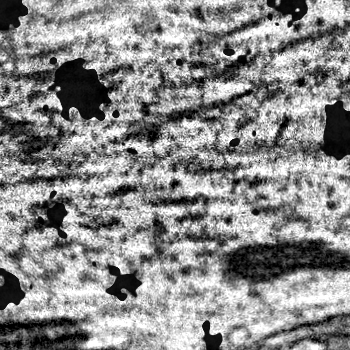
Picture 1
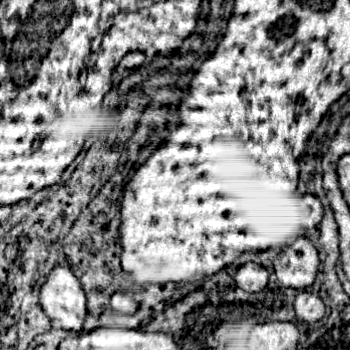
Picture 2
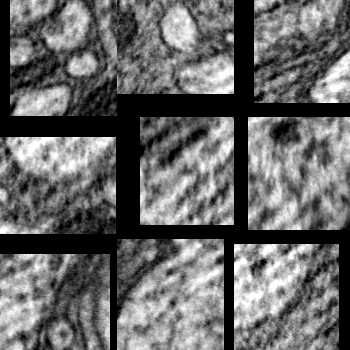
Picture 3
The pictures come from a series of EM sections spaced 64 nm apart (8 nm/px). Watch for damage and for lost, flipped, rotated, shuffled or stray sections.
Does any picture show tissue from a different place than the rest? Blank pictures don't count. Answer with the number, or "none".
1

